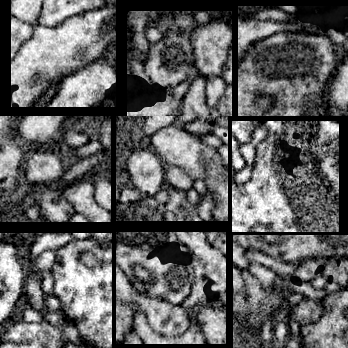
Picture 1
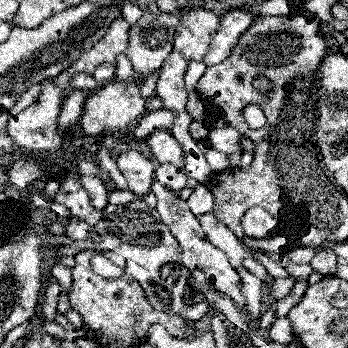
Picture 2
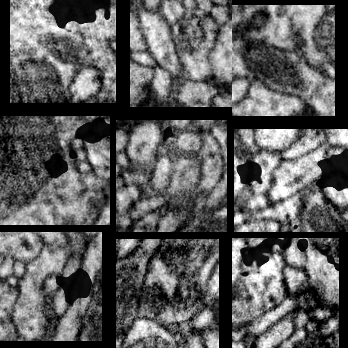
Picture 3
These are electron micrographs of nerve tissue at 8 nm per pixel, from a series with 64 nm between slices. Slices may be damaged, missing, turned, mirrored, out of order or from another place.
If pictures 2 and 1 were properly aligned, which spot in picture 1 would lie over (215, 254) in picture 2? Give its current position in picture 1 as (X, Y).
(221, 259)

